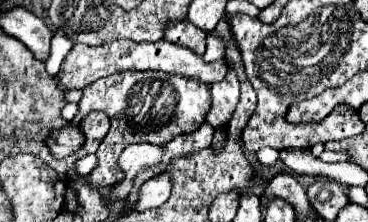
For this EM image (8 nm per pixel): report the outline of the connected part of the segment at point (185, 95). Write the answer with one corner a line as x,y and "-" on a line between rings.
123,71
113,73
105,79
97,79
93,85
83,89
77,117
87,115
93,109
101,109
107,113
107,117
111,119
111,129
99,145
99,165
93,169
91,175
87,175
87,179
95,187
111,187
125,179
125,173
119,173
119,155
125,145
165,145
181,133
195,131
205,121
207,111
211,109
211,93
207,83
199,83
189,77
163,71

